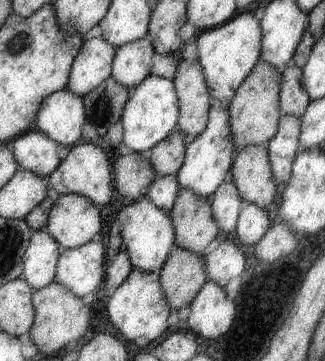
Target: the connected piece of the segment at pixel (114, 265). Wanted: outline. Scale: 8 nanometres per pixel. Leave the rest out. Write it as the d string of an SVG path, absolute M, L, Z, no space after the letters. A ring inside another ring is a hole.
M119 234L111 236L111 242L109 242L108 275L105 276L105 295L121 286L133 269L134 266L130 261L123 237L119 236Z

